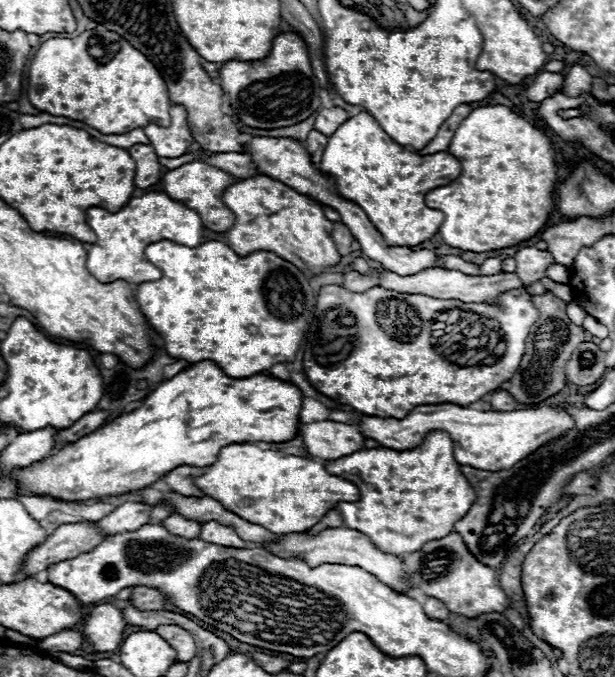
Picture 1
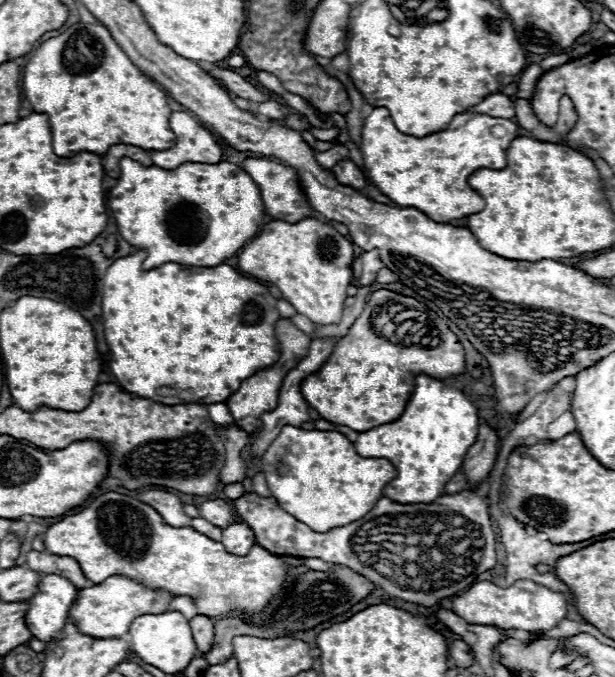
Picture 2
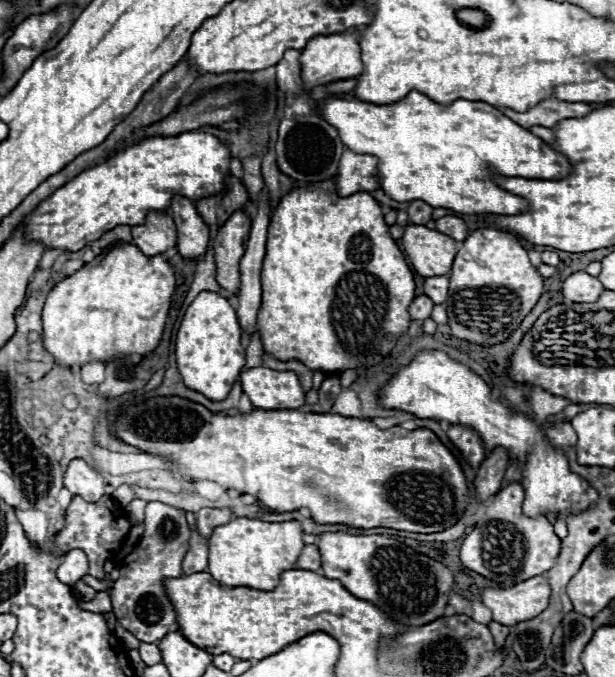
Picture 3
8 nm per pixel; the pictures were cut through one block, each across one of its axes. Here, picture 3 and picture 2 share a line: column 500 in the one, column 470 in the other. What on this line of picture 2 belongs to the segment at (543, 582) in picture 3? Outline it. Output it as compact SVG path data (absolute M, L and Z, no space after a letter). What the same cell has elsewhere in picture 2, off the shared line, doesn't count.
M518 580L510 588L500 588L492 582L478 582L462 596L456 596L450 602L450 610L472 624L498 626L498 628L516 628L516 630L550 630L562 618L566 618L566 600L562 594L552 592L544 586L538 586L530 580Z

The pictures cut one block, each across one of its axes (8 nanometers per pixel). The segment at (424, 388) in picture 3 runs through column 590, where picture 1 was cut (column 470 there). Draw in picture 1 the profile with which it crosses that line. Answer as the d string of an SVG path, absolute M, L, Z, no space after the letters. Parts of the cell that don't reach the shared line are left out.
M430 432L424 438L422 446L406 452L396 452L390 448L372 448L372 450L354 452L348 458L328 460L326 470L332 476L350 480L360 490L358 502L340 502L336 506L346 528L366 534L374 546L378 546L382 552L388 554L398 554L398 556L410 554L414 550L420 550L426 542L450 534L454 522L458 522L476 500L476 494L468 486L468 480L464 478L464 474L460 474L460 466L452 454L452 440L446 432Z

